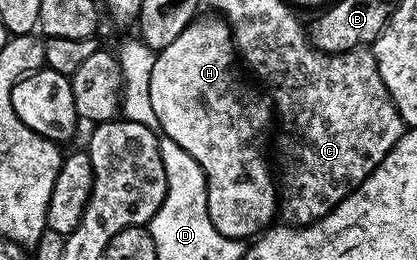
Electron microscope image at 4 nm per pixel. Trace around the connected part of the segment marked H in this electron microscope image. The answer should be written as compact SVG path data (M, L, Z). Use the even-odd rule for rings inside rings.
M202 18L192 20L189 27L181 30L181 34L177 34L177 38L173 38L173 42L169 42L169 46L156 51L153 74L149 78L149 102L153 102L153 114L157 114L158 131L169 137L173 142L177 142L177 146L181 146L181 150L185 150L185 154L189 154L201 166L201 170L207 179L207 209L213 226L217 226L219 233L229 237L230 240L246 241L247 236L251 236L250 238L258 237L274 221L271 219L277 216L277 184L273 179L272 165L271 168L267 165L267 156L263 153L263 143L267 140L267 131L271 128L271 120L273 124L273 105L258 87L255 87L256 89L250 88L239 77L239 72L235 69L237 53L231 38L231 28L222 19L211 19L215 20L202 20Z

